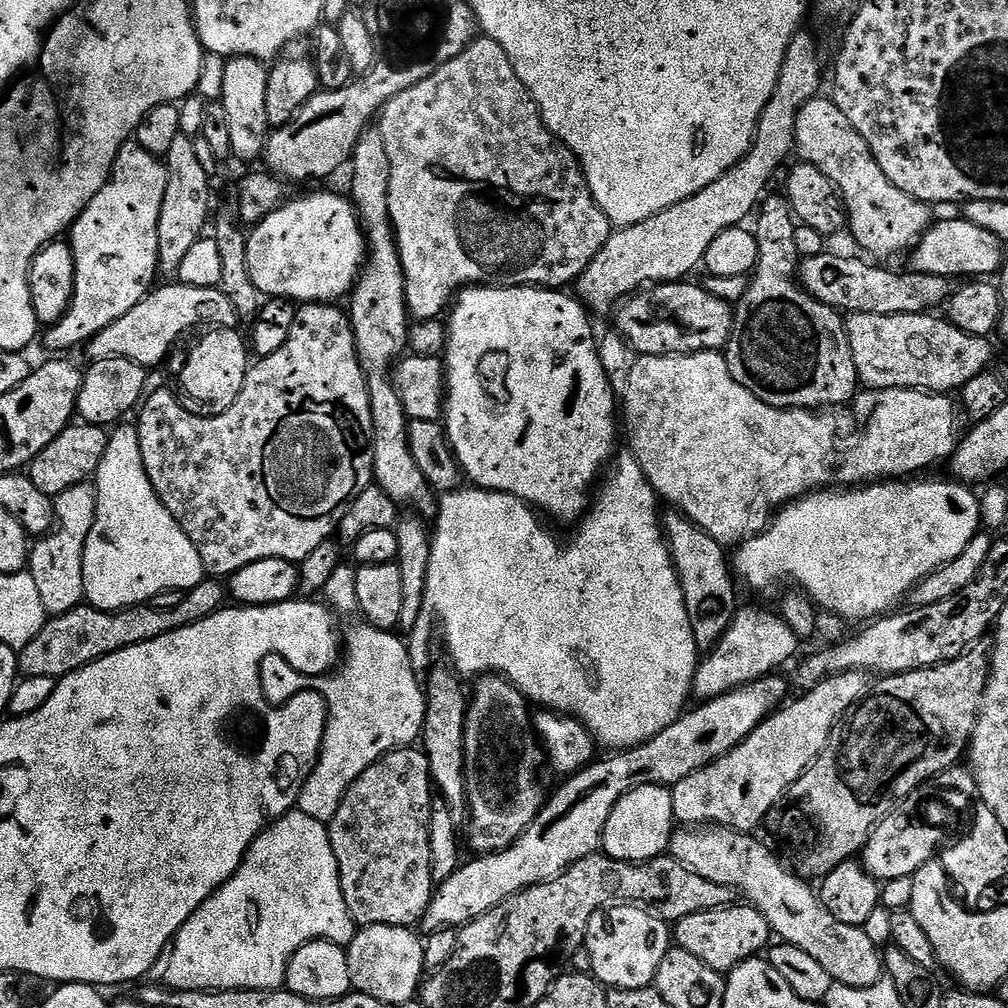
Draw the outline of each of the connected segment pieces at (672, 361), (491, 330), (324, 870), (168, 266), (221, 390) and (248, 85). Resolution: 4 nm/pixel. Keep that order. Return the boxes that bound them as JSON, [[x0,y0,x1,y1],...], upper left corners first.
[[622,352,962,546],[442,286,618,526],[162,810,358,992],[158,136,212,273],[178,328,250,416],[218,56,270,161]]

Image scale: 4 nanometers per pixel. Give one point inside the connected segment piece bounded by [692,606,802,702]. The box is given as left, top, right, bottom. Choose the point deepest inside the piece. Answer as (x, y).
(757, 644)

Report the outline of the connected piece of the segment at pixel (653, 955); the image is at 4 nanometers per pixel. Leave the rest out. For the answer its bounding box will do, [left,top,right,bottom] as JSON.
[584,903,670,989]

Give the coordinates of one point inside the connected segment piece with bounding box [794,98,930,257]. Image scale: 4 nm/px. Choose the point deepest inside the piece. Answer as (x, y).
(885, 222)

